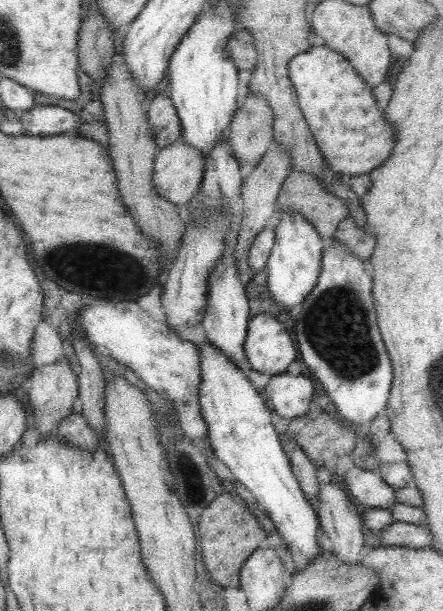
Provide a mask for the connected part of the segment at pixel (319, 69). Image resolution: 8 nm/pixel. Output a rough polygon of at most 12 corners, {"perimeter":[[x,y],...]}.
{"perimeter":[[339,54],[287,63],[330,171],[367,174],[392,149],[372,89]]}

